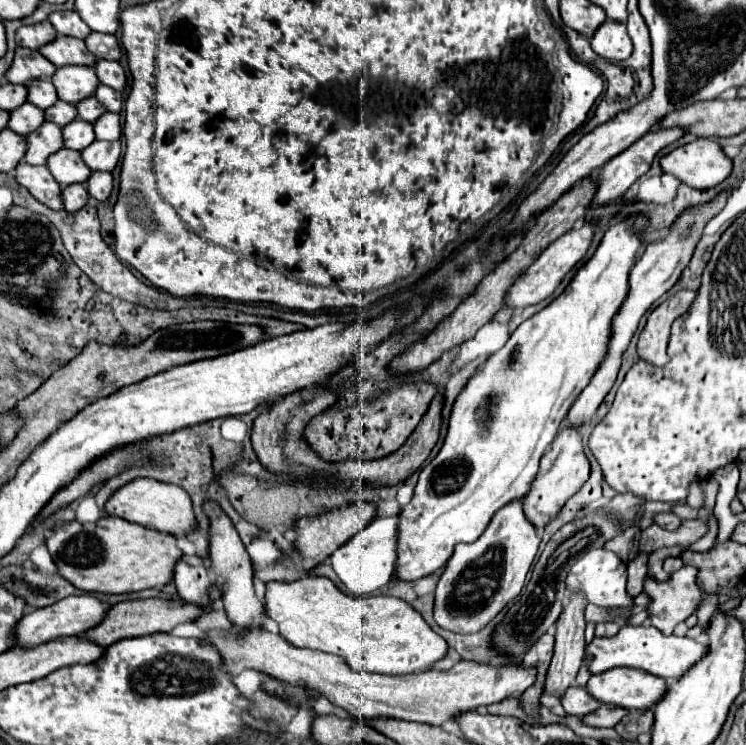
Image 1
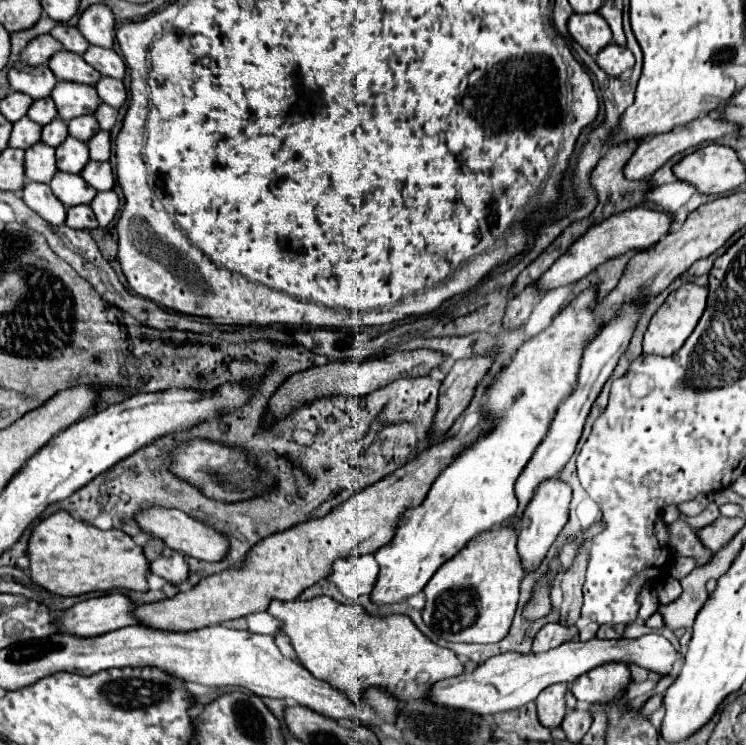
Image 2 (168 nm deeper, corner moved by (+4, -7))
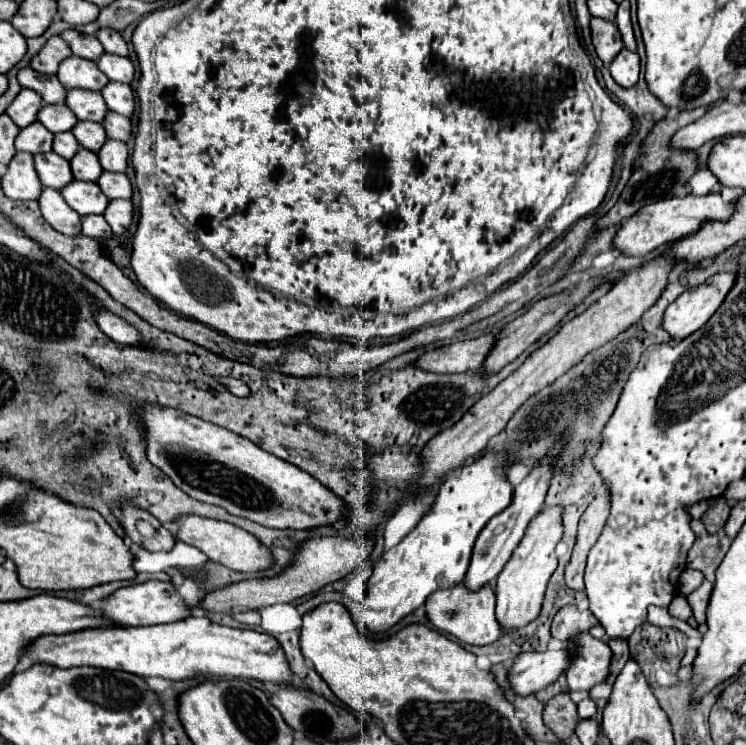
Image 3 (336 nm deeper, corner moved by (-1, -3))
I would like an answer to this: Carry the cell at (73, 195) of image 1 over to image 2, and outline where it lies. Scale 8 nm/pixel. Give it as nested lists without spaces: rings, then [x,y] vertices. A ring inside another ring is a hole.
[[[77,206],[67,210],[67,226],[73,230],[93,230],[99,224],[91,206]]]

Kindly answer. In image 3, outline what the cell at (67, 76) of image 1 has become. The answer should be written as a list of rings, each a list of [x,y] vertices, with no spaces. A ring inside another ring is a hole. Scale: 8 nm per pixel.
[[[68,90],[66,106],[76,114],[78,120],[92,120],[102,122],[108,106],[102,100],[100,92],[86,92],[86,90]]]

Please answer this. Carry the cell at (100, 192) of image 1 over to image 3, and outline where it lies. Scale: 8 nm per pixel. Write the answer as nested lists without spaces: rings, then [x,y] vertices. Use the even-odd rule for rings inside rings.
[[[110,200],[104,212],[106,222],[114,234],[122,234],[132,224],[132,202],[130,200]]]

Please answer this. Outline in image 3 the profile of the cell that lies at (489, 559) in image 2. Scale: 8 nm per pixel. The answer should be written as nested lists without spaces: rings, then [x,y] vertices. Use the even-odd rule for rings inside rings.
[[[456,584],[454,588],[442,588],[438,592],[432,592],[426,600],[426,616],[438,630],[448,632],[458,640],[474,646],[492,644],[504,634],[504,628],[498,624],[494,608],[496,594],[492,584],[486,584],[486,588],[480,588],[478,592],[470,592],[466,584]]]

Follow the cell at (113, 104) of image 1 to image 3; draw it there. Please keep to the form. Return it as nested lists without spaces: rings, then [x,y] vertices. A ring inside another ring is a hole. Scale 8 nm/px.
[[[108,112],[106,118],[104,118],[104,128],[106,128],[106,134],[108,138],[114,138],[114,140],[122,140],[126,142],[130,138],[130,120],[128,118],[122,118],[120,114],[114,114],[114,112]]]

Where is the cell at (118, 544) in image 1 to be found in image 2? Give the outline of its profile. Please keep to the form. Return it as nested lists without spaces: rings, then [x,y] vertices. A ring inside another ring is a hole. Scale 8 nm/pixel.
[[[65,510],[43,518],[31,530],[27,556],[31,582],[57,596],[79,596],[95,590],[149,590],[145,580],[149,562],[131,536],[121,530],[99,530],[87,522],[75,520]]]

